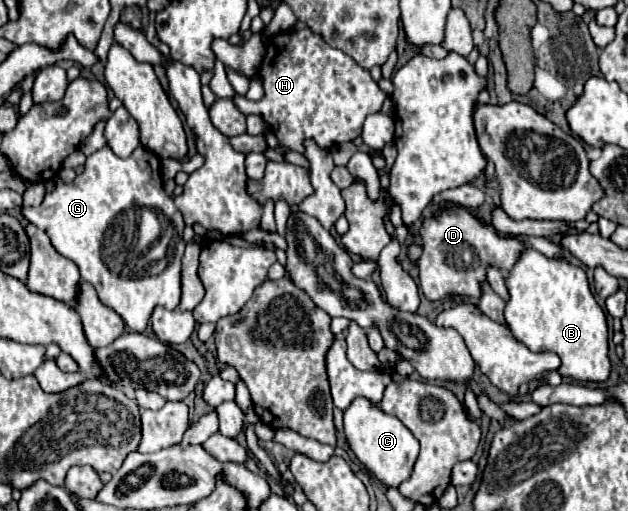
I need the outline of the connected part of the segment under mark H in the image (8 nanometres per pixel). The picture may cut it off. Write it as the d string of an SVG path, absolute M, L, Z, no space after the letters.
M294 29L274 37L264 53L260 65L260 79L264 97L260 101L236 103L246 115L260 115L278 139L280 153L304 153L304 141L314 139L322 149L332 149L346 143L348 137L358 137L362 123L370 113L380 111L386 93L352 57L334 49L310 33L310 29Z

